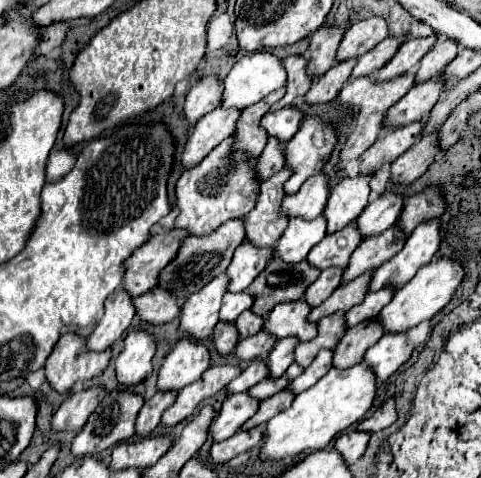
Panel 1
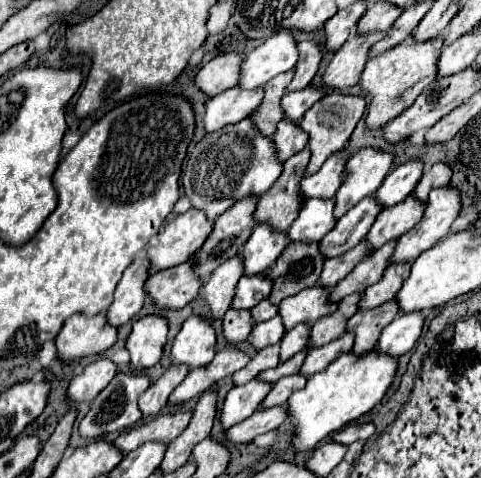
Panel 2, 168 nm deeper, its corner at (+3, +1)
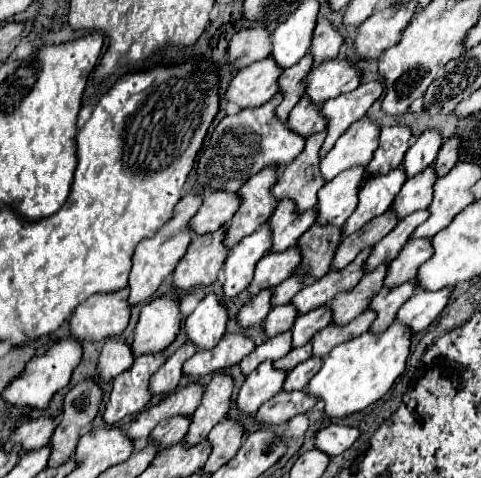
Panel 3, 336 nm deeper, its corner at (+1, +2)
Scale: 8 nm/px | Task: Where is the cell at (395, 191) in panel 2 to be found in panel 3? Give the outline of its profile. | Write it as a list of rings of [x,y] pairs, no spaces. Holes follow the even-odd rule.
[[[433,130],[423,132],[405,154],[403,168],[405,168],[407,178],[413,178],[421,170],[429,168],[435,162],[435,156],[437,156],[437,150],[441,148],[441,144],[443,144],[443,140],[437,132],[433,132]]]

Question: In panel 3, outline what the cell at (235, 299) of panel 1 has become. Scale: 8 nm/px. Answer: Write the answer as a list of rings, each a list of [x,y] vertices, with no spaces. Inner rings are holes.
[[[289,248],[281,254],[265,254],[257,266],[255,266],[255,276],[253,282],[249,284],[247,292],[251,296],[259,294],[261,290],[271,290],[283,280],[289,278],[289,270],[293,270],[293,262],[297,262],[297,250]]]

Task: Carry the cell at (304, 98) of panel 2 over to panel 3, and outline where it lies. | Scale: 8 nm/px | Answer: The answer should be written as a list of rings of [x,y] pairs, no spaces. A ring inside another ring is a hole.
[[[333,58],[313,68],[305,80],[305,96],[313,104],[323,104],[329,98],[337,98],[347,94],[359,86],[359,70],[351,66],[347,60]]]

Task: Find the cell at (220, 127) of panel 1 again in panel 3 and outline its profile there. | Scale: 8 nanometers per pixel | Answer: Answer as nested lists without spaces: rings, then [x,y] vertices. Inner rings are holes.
[[[271,58],[255,62],[253,66],[247,66],[245,70],[239,70],[237,76],[233,76],[229,88],[225,90],[225,98],[227,102],[235,102],[241,110],[257,108],[277,92],[279,74],[281,70],[273,66]]]

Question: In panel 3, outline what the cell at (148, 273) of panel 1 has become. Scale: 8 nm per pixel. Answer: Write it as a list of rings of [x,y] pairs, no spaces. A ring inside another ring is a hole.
[[[213,192],[209,198],[205,198],[199,212],[191,218],[189,230],[193,230],[199,236],[217,232],[217,228],[225,226],[233,218],[237,208],[239,208],[239,196],[237,194]]]

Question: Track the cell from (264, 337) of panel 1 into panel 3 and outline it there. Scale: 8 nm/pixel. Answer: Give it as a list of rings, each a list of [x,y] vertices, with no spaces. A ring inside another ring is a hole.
[[[293,304],[273,308],[273,310],[267,314],[265,322],[263,322],[265,334],[267,334],[269,338],[273,338],[273,336],[277,336],[277,334],[283,334],[283,332],[291,330],[295,318],[297,318],[297,310],[293,310]]]

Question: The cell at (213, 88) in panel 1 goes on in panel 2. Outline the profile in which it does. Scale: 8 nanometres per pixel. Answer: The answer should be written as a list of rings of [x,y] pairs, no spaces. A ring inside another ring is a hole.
[[[241,51],[221,53],[213,57],[199,73],[197,73],[197,87],[207,95],[215,97],[221,91],[235,87],[239,83],[239,67],[243,63]]]

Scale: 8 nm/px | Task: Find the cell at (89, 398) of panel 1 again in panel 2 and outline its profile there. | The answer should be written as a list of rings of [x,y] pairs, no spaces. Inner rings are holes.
[[[97,359],[85,367],[79,377],[73,377],[67,397],[71,401],[93,401],[115,377],[117,367],[111,359]]]

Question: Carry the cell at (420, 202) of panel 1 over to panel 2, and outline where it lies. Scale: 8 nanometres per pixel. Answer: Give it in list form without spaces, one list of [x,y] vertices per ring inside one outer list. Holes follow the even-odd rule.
[[[437,163],[423,173],[423,177],[417,183],[413,193],[419,201],[427,201],[427,195],[429,195],[431,189],[445,187],[445,185],[449,185],[449,181],[451,181],[451,167],[447,167],[445,163]]]

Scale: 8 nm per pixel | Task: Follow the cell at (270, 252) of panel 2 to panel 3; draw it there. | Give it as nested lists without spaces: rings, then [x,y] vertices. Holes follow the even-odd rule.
[[[279,202],[273,216],[269,218],[271,226],[271,250],[269,252],[283,252],[297,244],[297,238],[309,230],[313,224],[313,210],[305,214],[293,214],[293,202]]]

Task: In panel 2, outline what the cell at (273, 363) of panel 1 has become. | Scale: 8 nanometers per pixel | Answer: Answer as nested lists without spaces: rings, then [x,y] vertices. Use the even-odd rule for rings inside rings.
[[[307,323],[295,325],[291,331],[287,331],[281,339],[281,361],[287,361],[289,357],[293,357],[295,353],[303,351],[303,347],[307,349],[309,343],[309,333],[311,327]]]

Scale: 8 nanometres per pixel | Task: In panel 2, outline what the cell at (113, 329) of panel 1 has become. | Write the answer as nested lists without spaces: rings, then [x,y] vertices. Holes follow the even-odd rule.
[[[145,253],[137,255],[133,263],[123,271],[123,277],[115,289],[115,301],[109,307],[107,321],[113,327],[127,323],[145,303],[145,281],[149,279],[149,259]]]

